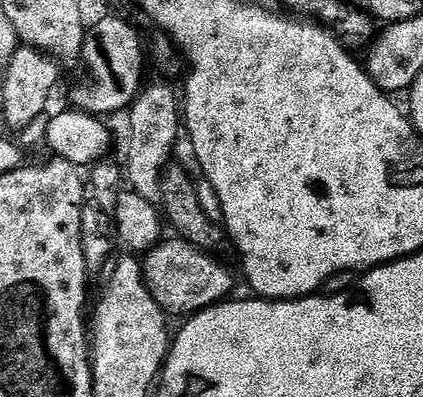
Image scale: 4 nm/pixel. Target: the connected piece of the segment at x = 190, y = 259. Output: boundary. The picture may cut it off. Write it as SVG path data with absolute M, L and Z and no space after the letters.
M183 237L171 238L165 238L157 243L142 259L144 284L148 286L148 292L152 295L156 304L169 316L191 317L198 311L206 311L209 307L215 307L225 302L231 296L228 295L232 291L231 273L207 250L196 247Z

